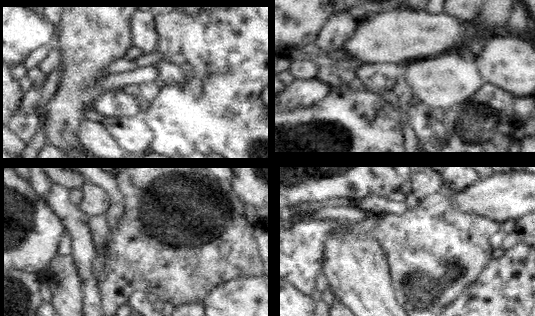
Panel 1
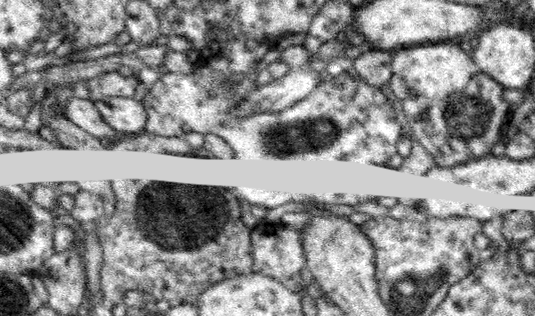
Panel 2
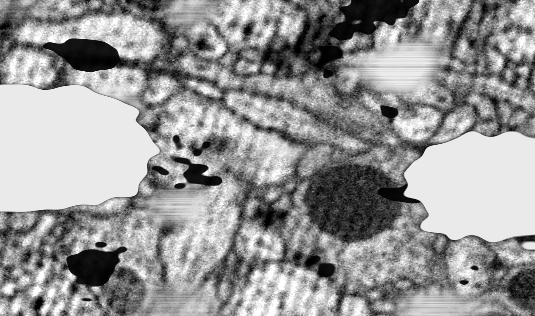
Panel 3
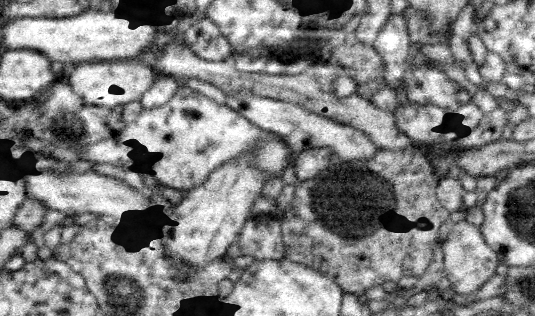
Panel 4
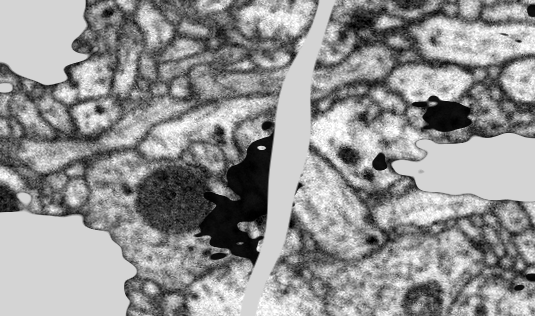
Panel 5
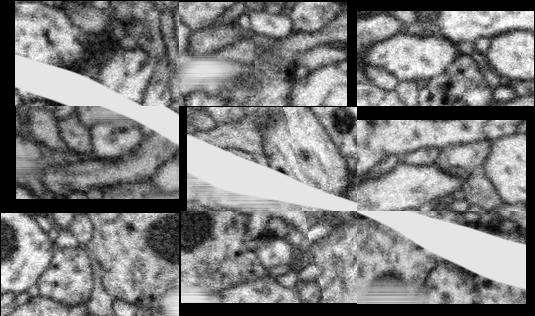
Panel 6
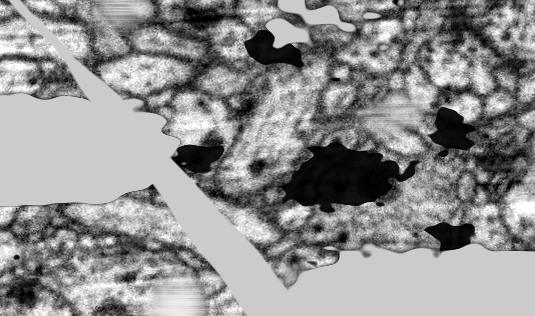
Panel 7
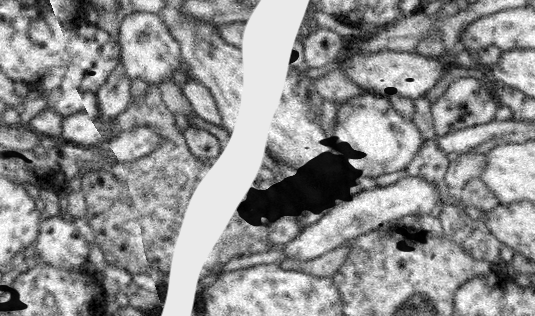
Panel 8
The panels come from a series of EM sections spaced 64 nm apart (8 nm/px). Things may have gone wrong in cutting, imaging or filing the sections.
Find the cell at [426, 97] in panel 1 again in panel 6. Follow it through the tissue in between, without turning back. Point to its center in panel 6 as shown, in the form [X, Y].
[409, 57]

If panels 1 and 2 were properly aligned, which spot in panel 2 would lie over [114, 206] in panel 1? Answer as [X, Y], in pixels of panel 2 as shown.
[110, 210]

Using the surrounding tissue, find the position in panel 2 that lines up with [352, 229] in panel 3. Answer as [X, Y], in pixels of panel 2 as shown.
[181, 240]

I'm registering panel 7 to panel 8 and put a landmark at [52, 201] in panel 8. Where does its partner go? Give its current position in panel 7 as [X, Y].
[491, 186]

